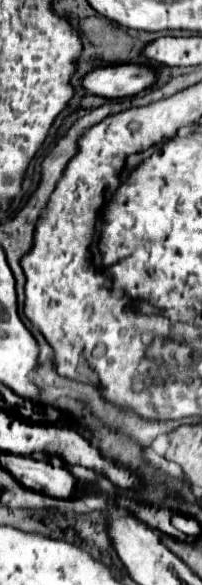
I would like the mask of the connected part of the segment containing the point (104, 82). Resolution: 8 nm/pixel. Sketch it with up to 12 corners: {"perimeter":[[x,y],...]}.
{"perimeter":[[99,66],[81,78],[95,96],[127,98],[149,88],[157,70]]}

